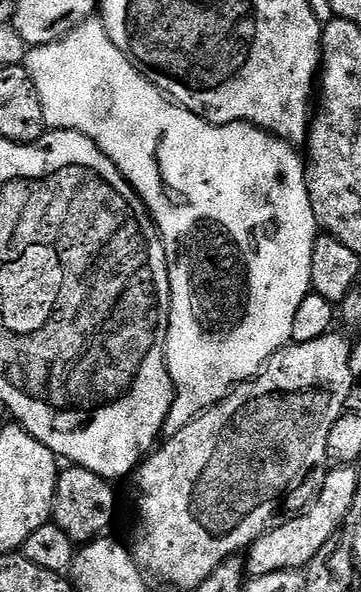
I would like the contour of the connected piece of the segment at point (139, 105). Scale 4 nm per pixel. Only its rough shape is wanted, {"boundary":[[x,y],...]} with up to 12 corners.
{"boundary":[[102,19],[28,51],[159,229],[177,434],[292,343],[305,160],[151,84]]}

